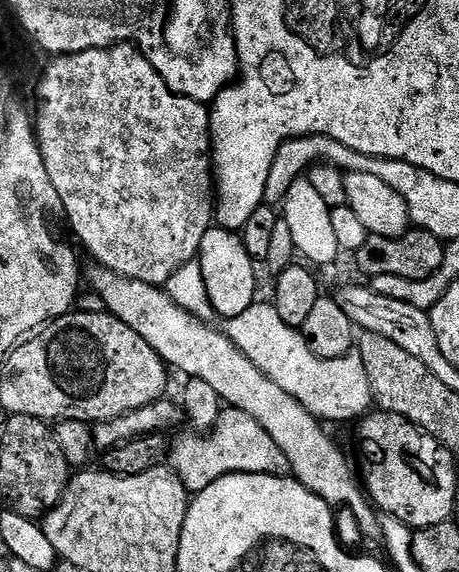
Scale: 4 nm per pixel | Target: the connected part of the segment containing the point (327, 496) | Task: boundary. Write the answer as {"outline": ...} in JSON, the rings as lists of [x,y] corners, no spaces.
{"outline":[[[97,264],[91,265],[91,267],[90,286],[98,293],[99,300],[106,305],[103,307],[109,313],[115,314],[121,322],[128,324],[128,328],[132,328],[132,332],[144,336],[144,340],[148,340],[148,344],[152,344],[152,348],[162,357],[167,367],[174,369],[175,366],[180,373],[186,374],[184,376],[187,379],[199,378],[204,380],[205,384],[216,390],[221,401],[227,407],[252,416],[256,420],[256,424],[260,424],[260,428],[264,428],[264,432],[268,432],[268,436],[272,436],[272,440],[276,440],[276,444],[280,446],[280,452],[284,452],[284,456],[288,460],[290,474],[297,478],[300,484],[304,484],[304,488],[316,492],[316,496],[320,496],[334,508],[338,508],[341,502],[347,502],[350,505],[351,512],[354,513],[355,520],[358,521],[359,528],[364,533],[374,535],[379,533],[380,522],[376,517],[375,507],[368,501],[355,471],[354,474],[350,471],[350,464],[346,460],[345,454],[326,435],[327,427],[313,414],[310,414],[308,408],[304,408],[304,404],[300,404],[295,398],[288,396],[288,392],[284,392],[278,384],[265,378],[260,370],[236,348],[234,342],[227,338],[221,329],[213,330],[209,326],[211,324],[209,321],[200,319],[186,310],[181,310],[170,299],[169,294],[166,293],[163,287],[125,278]]]}

